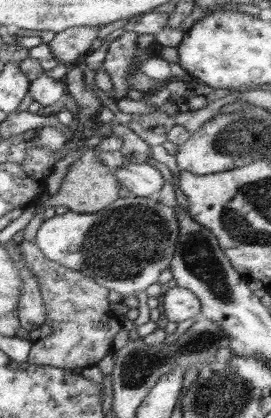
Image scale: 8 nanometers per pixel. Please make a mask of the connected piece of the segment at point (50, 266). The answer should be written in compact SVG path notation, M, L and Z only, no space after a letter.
M24 239L19 244L23 259L36 273L46 311L43 325L54 328L48 337L32 343L27 362L70 370L96 366L102 357L113 351L114 337L123 325L116 315L110 313L107 287L99 285L95 278L88 277L80 270L68 269L52 261L36 245L35 240Z

